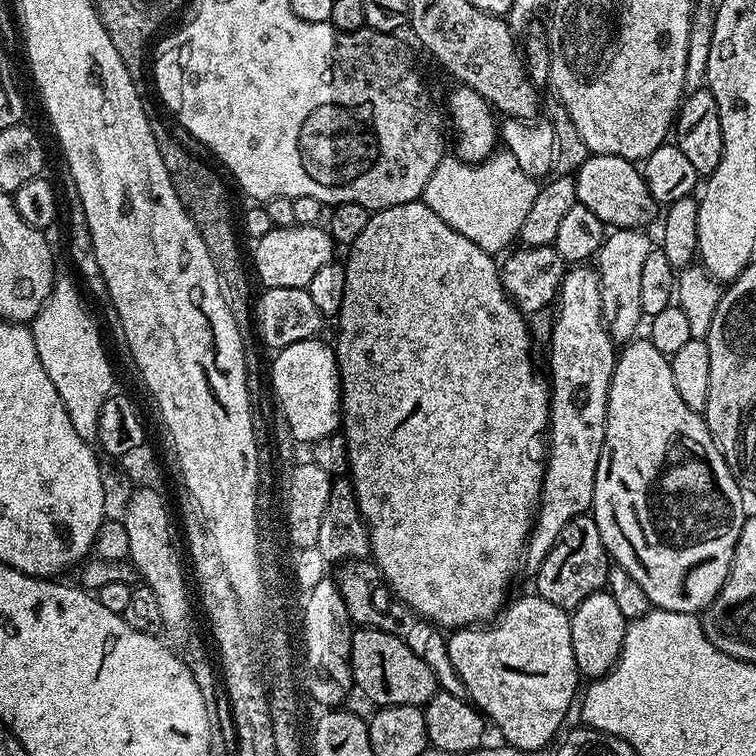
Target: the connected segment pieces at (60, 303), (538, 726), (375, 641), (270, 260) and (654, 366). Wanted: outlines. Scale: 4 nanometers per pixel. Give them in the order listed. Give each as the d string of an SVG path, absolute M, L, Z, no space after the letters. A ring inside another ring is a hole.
M57 279L52 285L48 301L40 307L40 313L30 321L30 327L38 358L42 358L46 374L50 374L50 382L54 382L58 398L62 398L62 406L66 406L70 422L74 422L74 430L78 430L83 440L95 441L102 402L106 402L106 398L114 392L112 364L104 353L100 332L96 329L79 290L68 280Z
M535 594L514 600L495 620L483 626L457 628L447 637L447 642L450 661L465 683L467 697L471 703L487 717L491 727L493 724L504 735L505 745L522 750L525 754L532 754L539 748L546 747L552 739L557 739L556 731L563 726L568 711L571 708L573 711L574 701L578 696L576 683L581 683L582 677L576 671L574 662L574 642L570 642L569 613L554 606L554 602L546 602L546 598Z
M357 627L352 633L350 642L350 666L352 667L353 685L368 700L373 700L373 705L385 708L386 706L414 706L421 707L430 702L437 692L437 682L434 670L422 658L418 658L411 650L407 640L401 640L394 633L384 632L376 627Z
M292 224L289 228L278 228L273 226L266 234L262 234L260 240L255 241L252 252L252 260L250 256L250 268L256 276L261 280L264 288L307 288L310 278L314 278L314 274L322 266L326 266L326 262L330 262L334 258L334 241L327 230L327 227L311 224L310 226L302 226L301 224Z
M633 338L619 349L616 365L612 371L612 381L610 382L610 390L608 391L608 413L606 414L606 438L602 446L602 454L598 458L598 474L594 478L594 498L592 499L592 507L590 515L594 518L594 522L598 526L598 534L602 534L602 542L604 549L607 550L609 557L614 561L615 567L626 570L626 574L630 574L630 578L634 578L634 582L638 582L638 586L642 586L642 590L646 590L646 598L649 605L653 609L661 608L662 610L670 610L671 612L690 612L693 614L703 613L704 609L712 603L718 593L722 590L722 586L726 582L728 572L732 568L732 559L734 558L734 546L738 546L738 534L742 534L742 526L746 519L746 511L744 512L745 493L741 492L738 482L734 478L734 474L730 470L730 466L726 462L726 458L720 452L720 445L712 437L712 431L708 428L703 415L694 410L690 410L690 406L686 406L686 402L682 402L682 394L678 394L678 386L674 386L674 374L672 373L672 362L667 356L663 356L658 350L658 346L654 346L651 340L647 338Z

